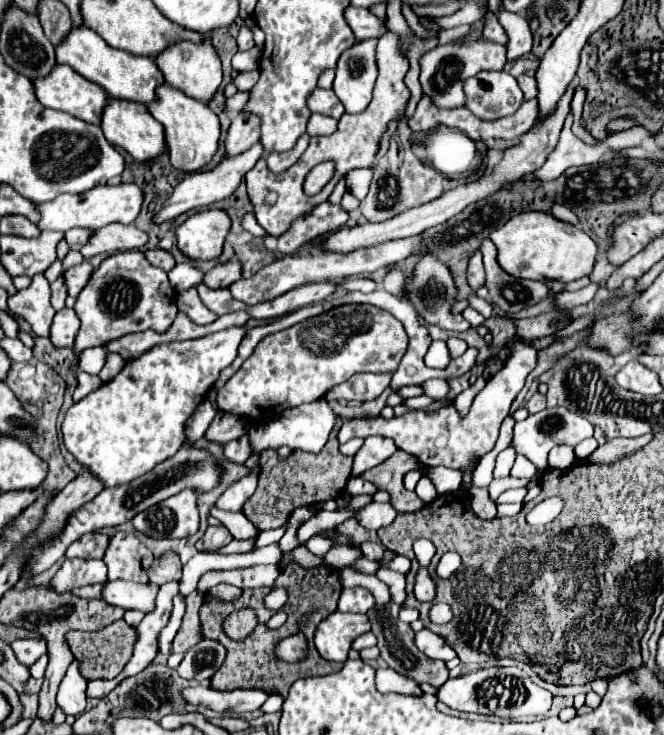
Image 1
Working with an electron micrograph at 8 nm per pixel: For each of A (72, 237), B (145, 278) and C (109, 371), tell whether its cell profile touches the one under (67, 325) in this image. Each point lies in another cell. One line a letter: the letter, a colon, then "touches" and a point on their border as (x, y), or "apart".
A: apart
B: touches (78, 326)
C: apart

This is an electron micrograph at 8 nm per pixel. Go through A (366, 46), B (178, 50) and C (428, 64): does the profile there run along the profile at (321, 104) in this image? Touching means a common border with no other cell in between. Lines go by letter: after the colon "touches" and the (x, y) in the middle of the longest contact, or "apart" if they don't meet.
A: touches (338, 99)
B: apart
C: apart

